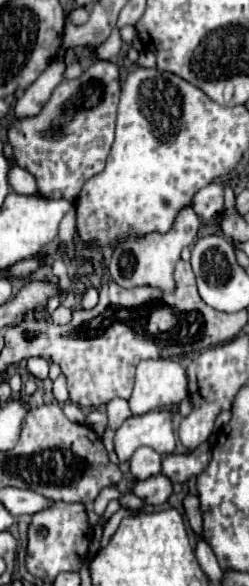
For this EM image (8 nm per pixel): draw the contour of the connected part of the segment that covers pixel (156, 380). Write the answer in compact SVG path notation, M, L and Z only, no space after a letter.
M148 359L136 367L136 383L128 401L132 415L178 405L188 397L186 369L174 359Z

